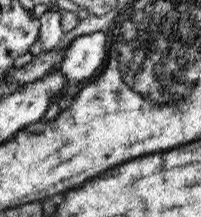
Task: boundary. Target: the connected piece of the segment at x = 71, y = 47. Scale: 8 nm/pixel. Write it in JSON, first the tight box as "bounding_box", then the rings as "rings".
{"bounding_box":[58,32,105,83],"rings":[[[105,32],[81,35],[70,41],[58,71],[76,83],[93,77],[105,65]]]}

